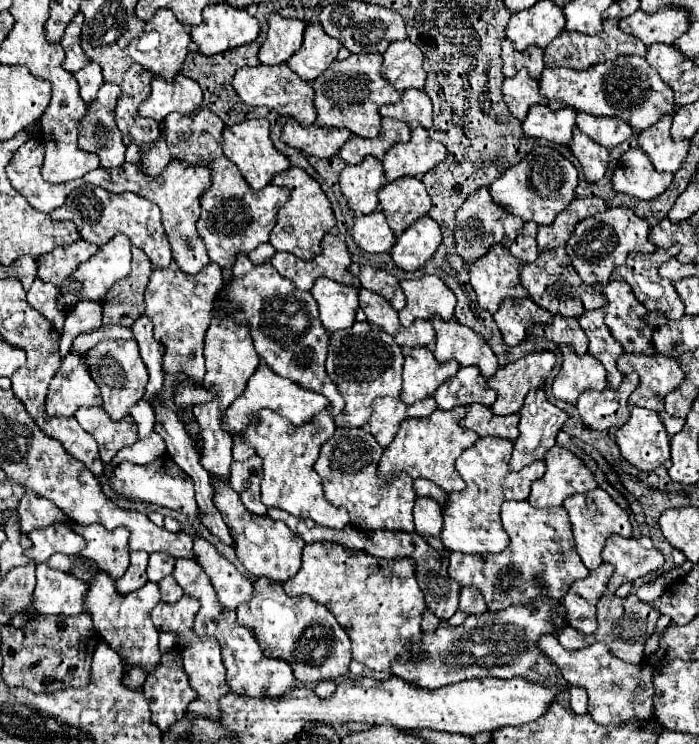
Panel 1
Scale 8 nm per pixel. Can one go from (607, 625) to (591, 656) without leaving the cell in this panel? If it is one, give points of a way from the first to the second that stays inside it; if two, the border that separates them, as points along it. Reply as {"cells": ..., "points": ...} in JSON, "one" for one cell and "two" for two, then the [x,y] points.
{"cells":"two","points":[[597,642],[605,643],[614,657],[619,657],[628,663],[638,664],[644,661]]}

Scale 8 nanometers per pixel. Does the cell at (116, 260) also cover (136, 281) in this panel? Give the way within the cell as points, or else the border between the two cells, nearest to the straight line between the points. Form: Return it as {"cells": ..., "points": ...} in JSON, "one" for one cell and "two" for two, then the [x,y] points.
{"cells":"two","points":[[102,302],[110,287],[130,274],[133,257],[131,248],[133,246]]}

